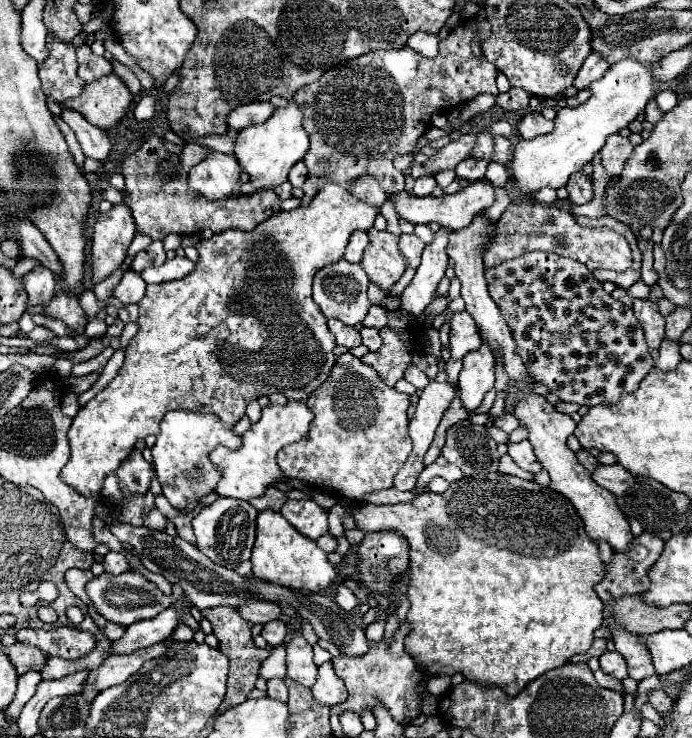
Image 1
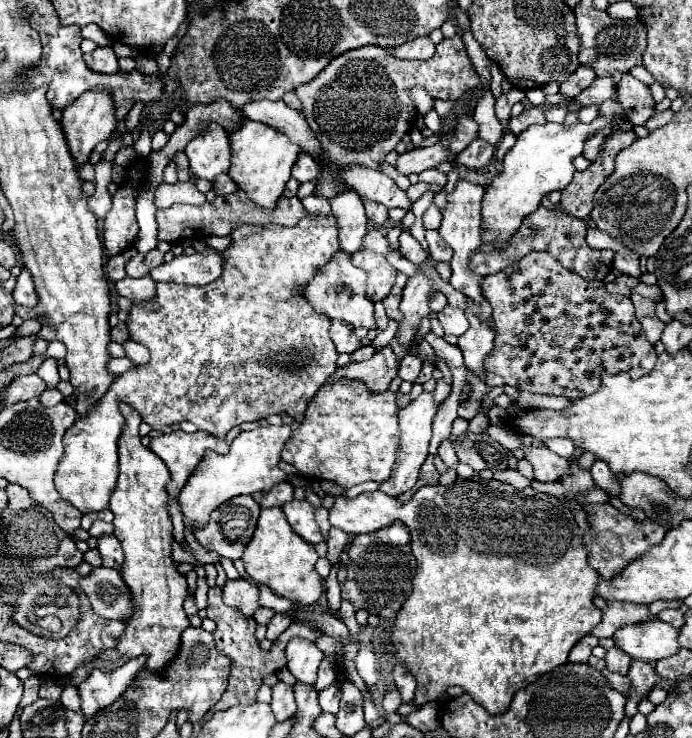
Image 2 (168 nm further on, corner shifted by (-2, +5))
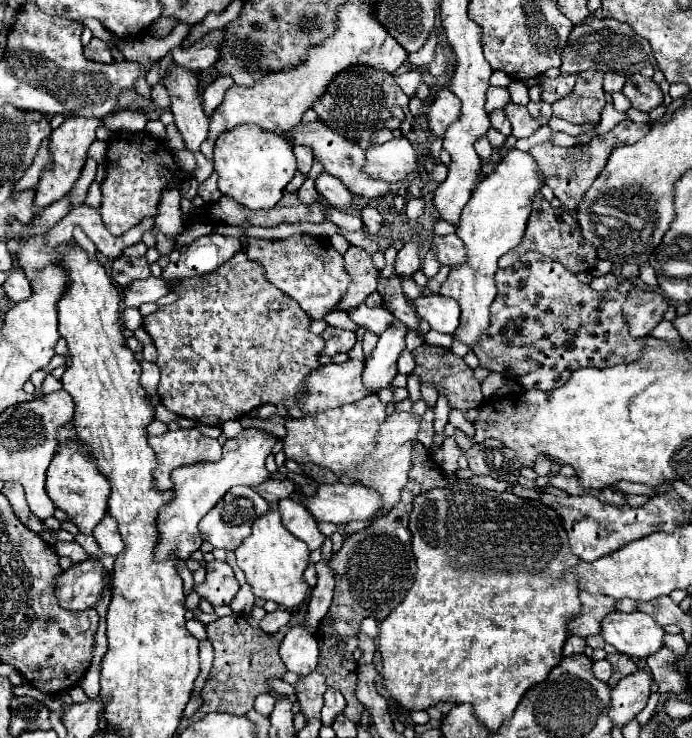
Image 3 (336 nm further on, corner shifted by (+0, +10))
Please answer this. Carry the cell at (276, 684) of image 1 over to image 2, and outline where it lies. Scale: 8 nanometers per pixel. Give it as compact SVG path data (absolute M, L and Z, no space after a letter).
M278 681L274 687L272 687L272 711L274 711L274 717L276 721L288 721L290 717L294 717L296 713L296 701L294 701L294 693L292 693L292 687L288 687L286 683Z

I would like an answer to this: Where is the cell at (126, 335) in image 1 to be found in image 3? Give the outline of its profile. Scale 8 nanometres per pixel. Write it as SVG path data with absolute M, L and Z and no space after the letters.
M140 362L142 366L142 376L140 376L140 386L148 392L148 394L156 394L156 386L160 380L160 370L156 364L152 362Z

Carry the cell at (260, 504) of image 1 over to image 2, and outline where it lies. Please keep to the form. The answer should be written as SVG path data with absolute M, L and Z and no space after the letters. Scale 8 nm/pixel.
M278 483L274 485L270 491L258 491L252 495L252 499L260 505L260 507L282 507L284 503L292 501L292 485L290 483Z

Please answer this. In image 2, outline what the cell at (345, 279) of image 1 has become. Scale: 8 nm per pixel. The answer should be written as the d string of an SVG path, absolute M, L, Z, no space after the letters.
M338 251L334 259L318 269L318 273L308 281L300 291L302 297L316 309L316 313L326 315L328 319L340 319L346 323L352 323L354 327L364 327L364 329L378 329L374 321L374 303L366 299L364 295L366 289L366 273L362 269L354 267L350 261L350 255L344 251Z

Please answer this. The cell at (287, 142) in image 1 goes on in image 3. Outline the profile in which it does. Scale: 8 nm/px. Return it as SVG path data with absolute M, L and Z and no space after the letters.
M240 124L224 132L214 146L214 170L218 172L218 188L250 210L268 210L278 204L286 184L296 172L292 144L276 132L268 132L256 124Z

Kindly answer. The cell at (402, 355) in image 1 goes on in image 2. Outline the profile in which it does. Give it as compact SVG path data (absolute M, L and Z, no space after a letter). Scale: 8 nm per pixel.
M384 347L382 351L374 353L372 359L368 361L360 361L360 363L348 363L344 367L340 367L334 377L326 383L334 383L334 381L360 381L366 385L366 389L370 393L384 393L390 385L390 381L396 377L398 373L398 357L394 355L394 351L390 347Z

